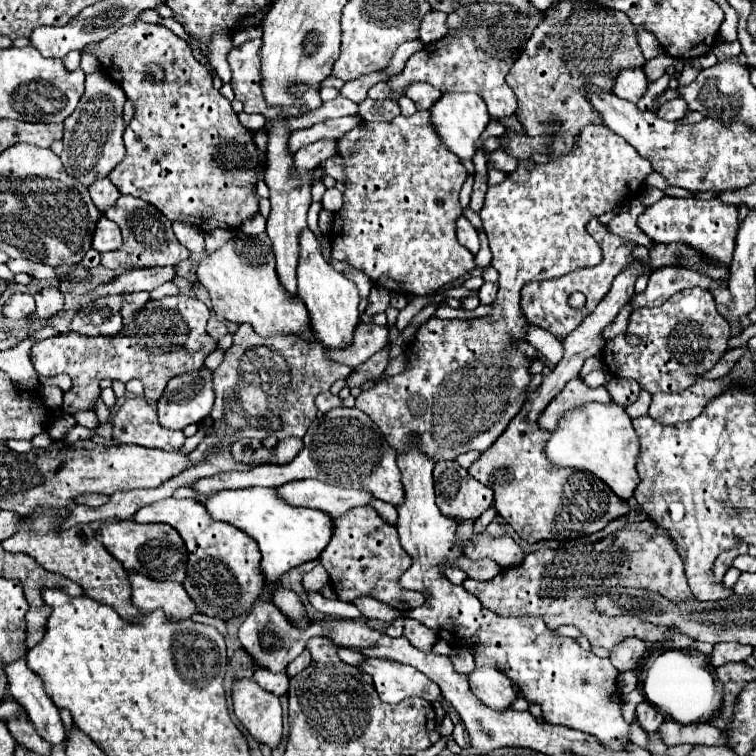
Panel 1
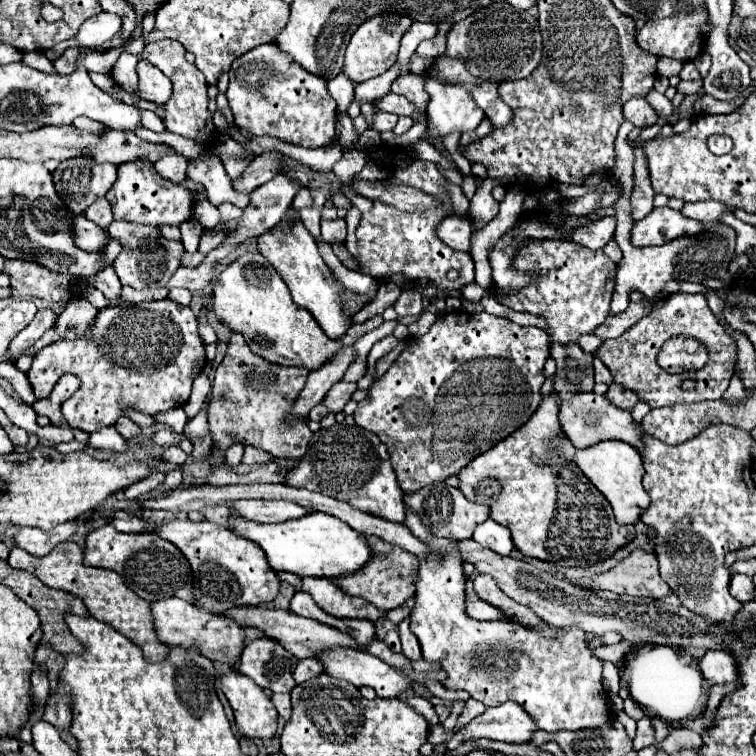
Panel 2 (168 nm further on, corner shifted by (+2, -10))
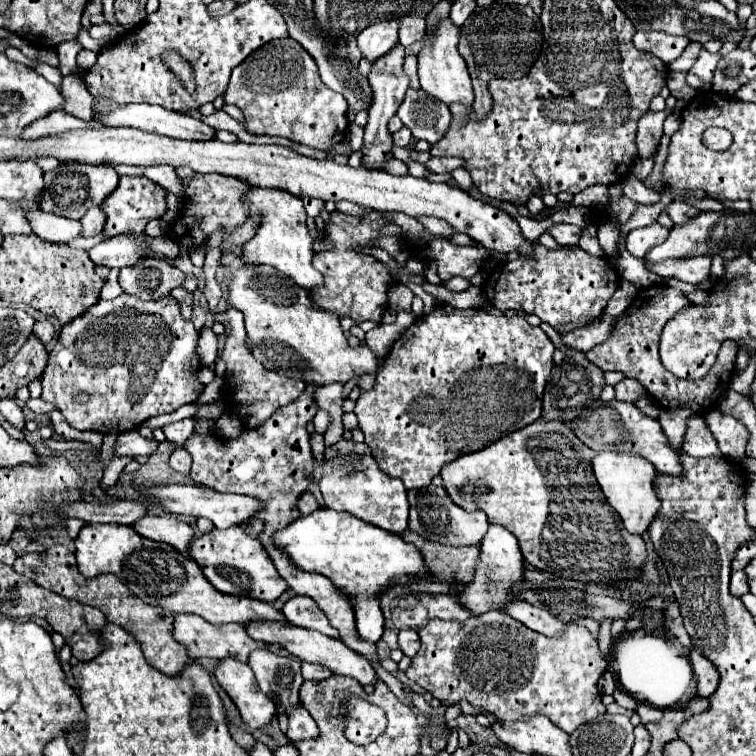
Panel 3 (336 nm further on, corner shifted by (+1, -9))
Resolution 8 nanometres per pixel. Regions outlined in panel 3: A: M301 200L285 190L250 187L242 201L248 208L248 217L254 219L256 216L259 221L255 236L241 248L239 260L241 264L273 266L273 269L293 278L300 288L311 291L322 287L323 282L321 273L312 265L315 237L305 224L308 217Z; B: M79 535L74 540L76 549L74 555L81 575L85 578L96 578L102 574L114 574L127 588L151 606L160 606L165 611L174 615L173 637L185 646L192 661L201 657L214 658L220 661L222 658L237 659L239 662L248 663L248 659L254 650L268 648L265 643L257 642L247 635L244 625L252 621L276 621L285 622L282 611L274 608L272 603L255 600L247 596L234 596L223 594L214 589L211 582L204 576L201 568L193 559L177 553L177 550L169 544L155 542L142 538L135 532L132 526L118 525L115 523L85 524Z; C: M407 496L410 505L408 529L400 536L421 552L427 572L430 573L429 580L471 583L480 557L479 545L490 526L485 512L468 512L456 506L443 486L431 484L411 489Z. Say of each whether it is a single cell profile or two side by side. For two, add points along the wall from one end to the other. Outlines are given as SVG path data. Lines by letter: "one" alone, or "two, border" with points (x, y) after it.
A: one
B: two, border (174, 615), (177, 612), (192, 612), (201, 615), (212, 623), (236, 622), (243, 625)
C: two, border (408, 529), (419, 533), (426, 539), (447, 545), (478, 546)

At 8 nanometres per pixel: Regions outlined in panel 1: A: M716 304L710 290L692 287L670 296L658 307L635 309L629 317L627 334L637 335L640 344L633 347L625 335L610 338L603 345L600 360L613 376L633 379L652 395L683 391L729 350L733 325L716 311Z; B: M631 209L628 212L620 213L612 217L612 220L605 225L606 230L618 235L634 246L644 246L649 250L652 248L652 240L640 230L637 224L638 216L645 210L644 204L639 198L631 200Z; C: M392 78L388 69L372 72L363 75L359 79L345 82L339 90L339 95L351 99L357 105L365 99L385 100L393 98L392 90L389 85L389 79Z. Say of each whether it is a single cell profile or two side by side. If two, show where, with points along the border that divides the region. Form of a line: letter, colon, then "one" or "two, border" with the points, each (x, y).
A: one
B: one
C: two, border (388, 82), (380, 81), (373, 84), (367, 91), (367, 97)

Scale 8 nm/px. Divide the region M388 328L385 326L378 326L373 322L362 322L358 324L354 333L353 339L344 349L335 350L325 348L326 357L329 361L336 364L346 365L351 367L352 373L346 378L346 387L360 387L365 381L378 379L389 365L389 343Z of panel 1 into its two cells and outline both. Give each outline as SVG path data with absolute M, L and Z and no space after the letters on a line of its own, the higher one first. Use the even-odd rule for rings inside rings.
M362 322L357 325L350 345L340 350L325 348L326 357L333 363L349 366L354 370L374 356L374 353L387 347L388 331L385 326L380 327L373 322Z
M389 347L383 348L381 351L374 353L374 356L368 358L364 363L358 365L352 370L351 375L346 378L346 387L360 387L365 381L378 379L389 365Z

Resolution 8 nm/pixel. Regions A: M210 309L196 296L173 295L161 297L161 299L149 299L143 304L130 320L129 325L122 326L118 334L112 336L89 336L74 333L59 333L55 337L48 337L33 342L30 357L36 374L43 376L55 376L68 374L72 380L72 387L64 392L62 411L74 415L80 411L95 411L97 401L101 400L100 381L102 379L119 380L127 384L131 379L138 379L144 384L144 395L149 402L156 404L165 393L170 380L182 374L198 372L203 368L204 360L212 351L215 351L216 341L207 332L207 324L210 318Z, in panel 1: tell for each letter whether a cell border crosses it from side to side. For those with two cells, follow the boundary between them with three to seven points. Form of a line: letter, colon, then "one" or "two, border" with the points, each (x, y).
A: one

